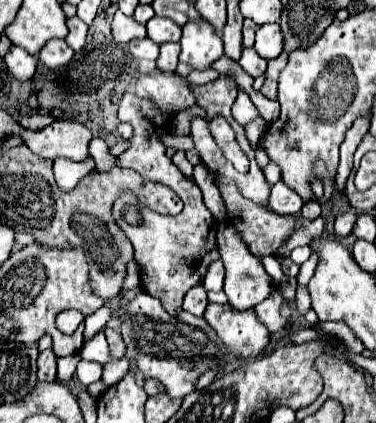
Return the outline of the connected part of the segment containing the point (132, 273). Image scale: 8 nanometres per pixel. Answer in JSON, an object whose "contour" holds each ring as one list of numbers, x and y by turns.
{"contour":[[134,261,134,263,130,263,130,267,128,267,126,283,124,283,124,289,122,289,122,293,118,295,118,299,122,299,124,291,126,291,126,289,130,289,130,287,134,287,134,285,140,285,140,267,138,267,138,263,136,263,136,261]]}

